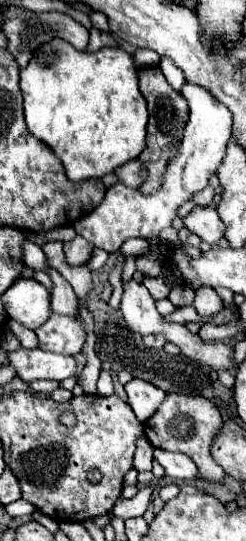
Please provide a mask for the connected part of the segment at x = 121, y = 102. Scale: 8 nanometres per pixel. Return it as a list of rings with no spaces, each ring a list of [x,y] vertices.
[[[54,38],[34,52],[30,64],[20,72],[20,90],[24,96],[24,116],[28,130],[44,140],[62,160],[68,180],[82,182],[102,178],[114,168],[134,160],[146,148],[148,110],[138,90],[138,72],[132,56],[122,48],[104,48],[92,54],[78,52],[72,44]]]

